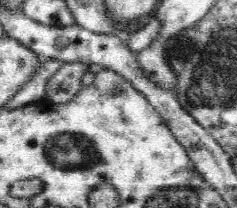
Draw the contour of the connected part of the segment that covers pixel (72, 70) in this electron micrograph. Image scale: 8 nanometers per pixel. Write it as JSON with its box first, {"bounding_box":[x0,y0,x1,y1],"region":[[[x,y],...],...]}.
{"bounding_box":[45,62,89,104],"region":[[[64,62],[45,84],[47,104],[64,104],[73,100],[83,87],[81,77],[88,72],[88,66],[89,63]]]}

